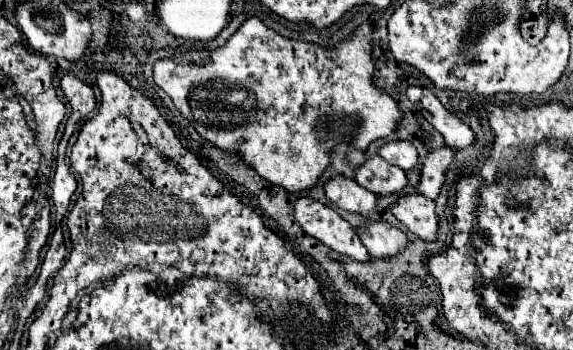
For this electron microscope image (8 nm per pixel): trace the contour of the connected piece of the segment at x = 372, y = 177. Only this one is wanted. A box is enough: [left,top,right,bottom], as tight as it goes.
[354,156,408,194]

